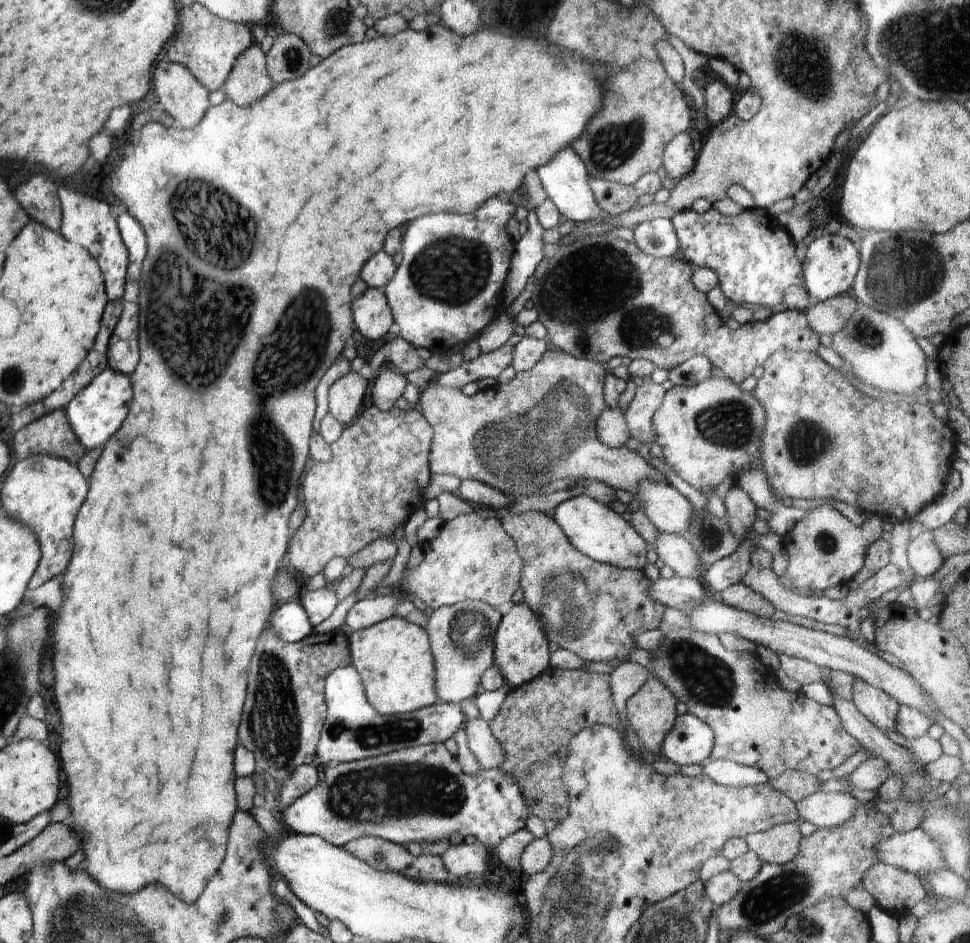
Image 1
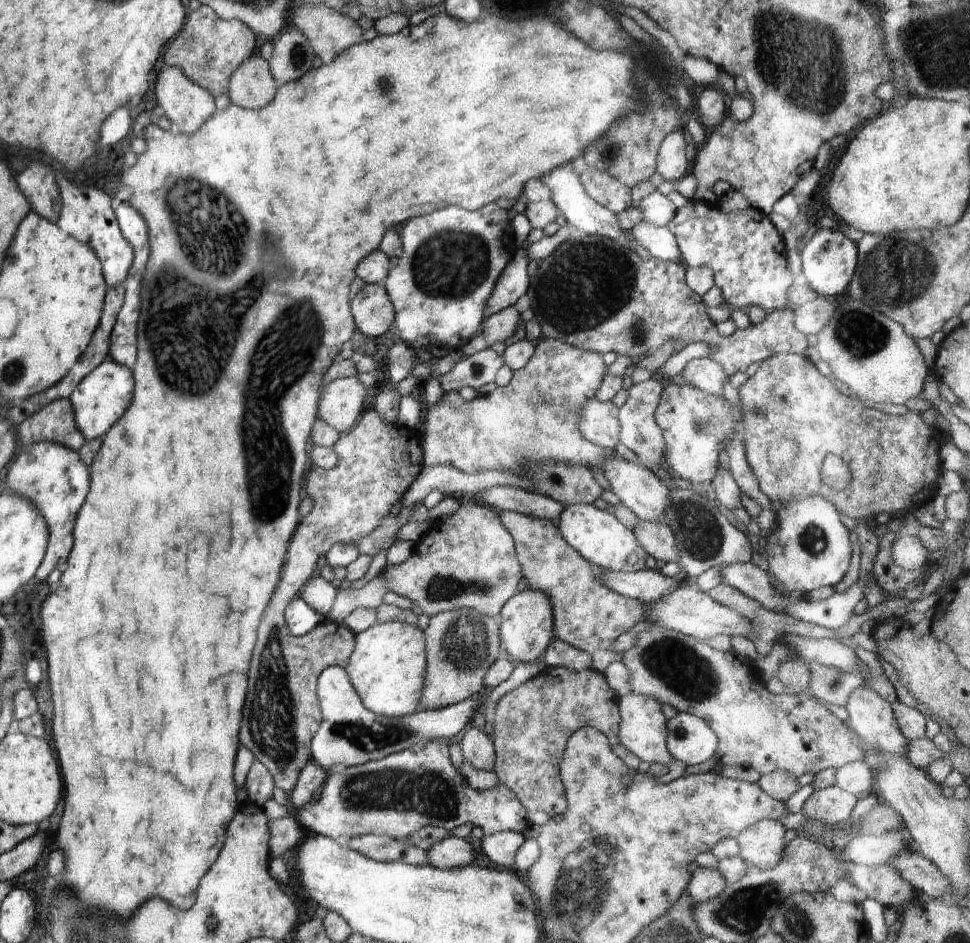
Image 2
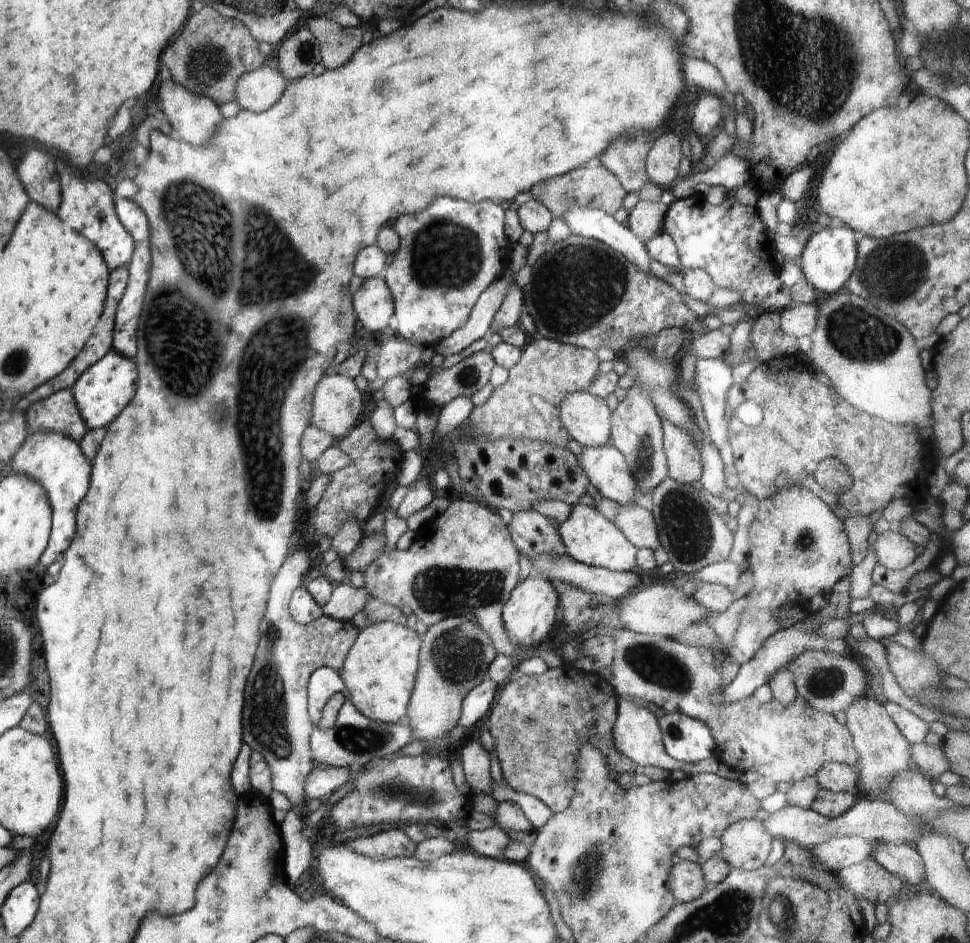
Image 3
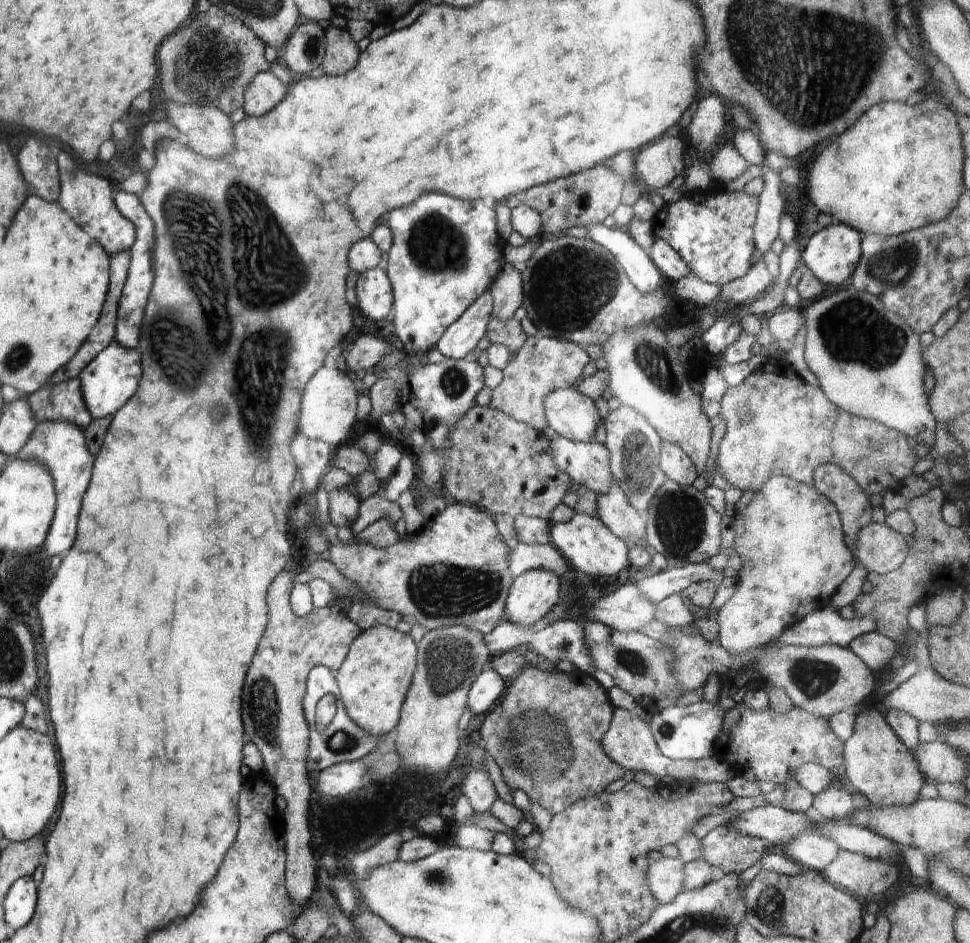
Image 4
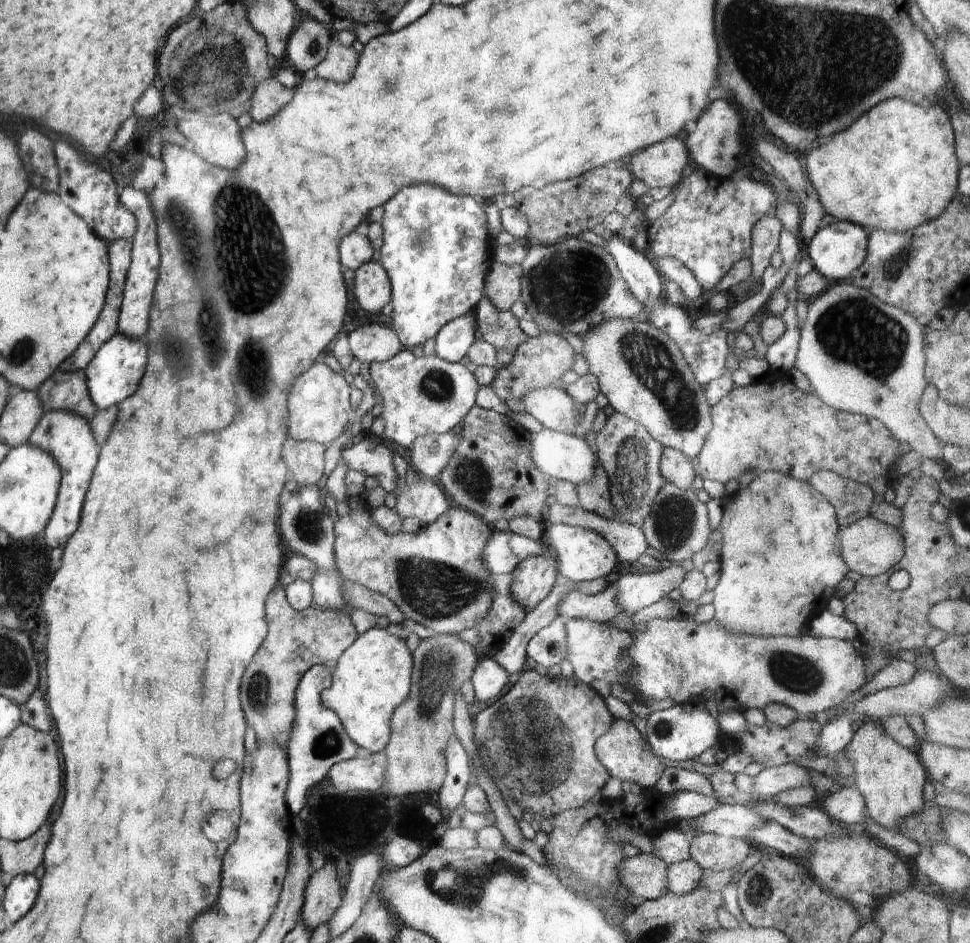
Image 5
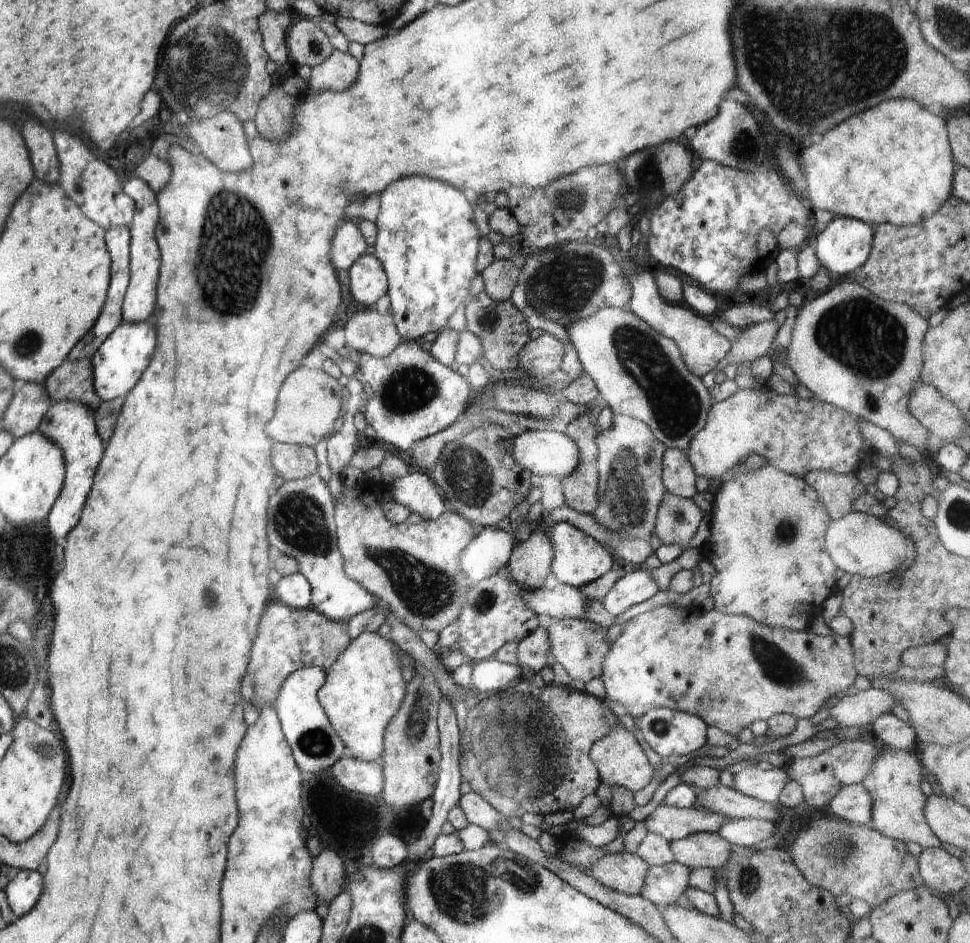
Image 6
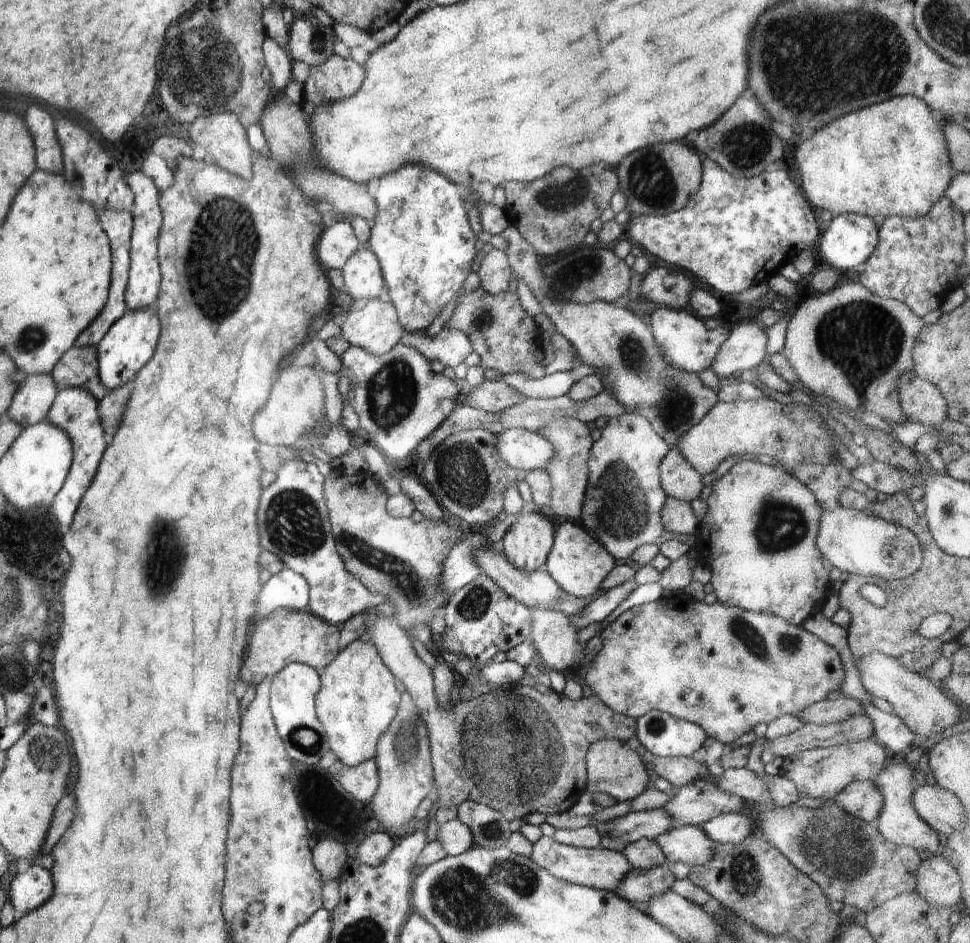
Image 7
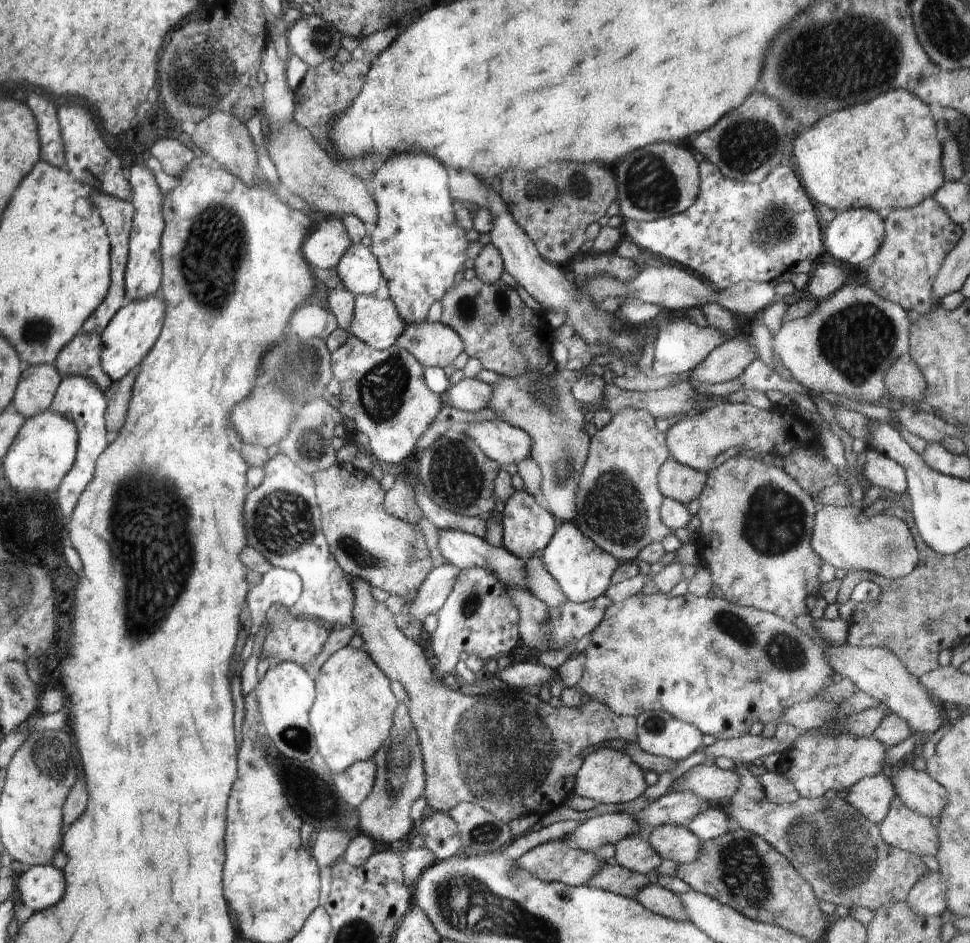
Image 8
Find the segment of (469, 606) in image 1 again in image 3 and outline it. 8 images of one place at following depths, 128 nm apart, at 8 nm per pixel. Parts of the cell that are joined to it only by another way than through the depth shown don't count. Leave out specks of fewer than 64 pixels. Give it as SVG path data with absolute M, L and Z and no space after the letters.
M472 613L462 616L449 616L430 625L421 637L419 652L419 667L415 680L415 687L408 701L407 714L403 721L412 727L415 740L425 740L430 744L427 751L444 753L444 734L457 724L461 713L461 704L465 696L482 681L488 678L487 672L491 662L496 658L497 651L486 631L478 624Z

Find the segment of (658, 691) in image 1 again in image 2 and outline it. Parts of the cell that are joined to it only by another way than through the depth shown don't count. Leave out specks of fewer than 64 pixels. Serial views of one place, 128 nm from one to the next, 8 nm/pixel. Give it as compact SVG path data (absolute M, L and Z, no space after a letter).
M630 692L619 699L621 721L619 726L619 739L632 754L642 762L660 762L670 765L673 758L667 749L668 720L662 713L662 703L655 698L642 693Z

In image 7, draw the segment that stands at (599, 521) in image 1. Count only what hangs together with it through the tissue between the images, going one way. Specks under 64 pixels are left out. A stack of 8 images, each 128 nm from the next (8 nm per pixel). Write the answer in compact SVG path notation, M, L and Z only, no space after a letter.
M564 522L555 532L552 549L544 570L547 571L553 580L568 595L575 598L588 598L594 592L600 590L602 580L616 567L614 559L597 541L577 522Z

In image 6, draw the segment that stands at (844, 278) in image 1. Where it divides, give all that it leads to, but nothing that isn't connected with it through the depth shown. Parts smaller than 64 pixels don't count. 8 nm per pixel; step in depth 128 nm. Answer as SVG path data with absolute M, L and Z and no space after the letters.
M837 217L832 220L822 232L814 235L816 257L832 276L850 276L868 260L872 241L874 240L874 226L852 217Z

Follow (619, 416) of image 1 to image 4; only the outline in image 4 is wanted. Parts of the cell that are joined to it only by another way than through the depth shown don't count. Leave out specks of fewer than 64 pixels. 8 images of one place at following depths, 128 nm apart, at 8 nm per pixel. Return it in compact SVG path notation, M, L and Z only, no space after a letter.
M576 387L552 390L544 402L546 422L559 436L575 442L593 442L601 418L594 402Z

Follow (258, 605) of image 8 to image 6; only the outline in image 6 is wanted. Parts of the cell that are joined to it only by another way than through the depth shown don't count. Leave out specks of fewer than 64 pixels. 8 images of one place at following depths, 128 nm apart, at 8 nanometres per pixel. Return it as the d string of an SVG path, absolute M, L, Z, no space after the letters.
M300 572L285 576L276 586L280 603L293 609L308 609L311 606L311 584Z

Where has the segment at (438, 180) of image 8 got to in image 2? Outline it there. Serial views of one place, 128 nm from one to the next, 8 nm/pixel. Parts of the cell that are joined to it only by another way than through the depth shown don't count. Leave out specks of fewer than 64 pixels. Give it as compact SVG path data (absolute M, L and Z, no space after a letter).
M496 202L484 206L482 210L476 210L476 212L468 212L468 210L462 210L458 206L448 206L448 208L442 208L442 210L436 210L434 214L430 216L420 216L420 218L410 218L402 232L400 232L400 238L402 238L402 252L399 256L398 265L390 268L388 276L384 282L384 287L388 296L390 297L393 309L395 312L395 326L396 334L399 341L404 341L409 347L414 348L415 351L426 352L432 346L446 346L448 350L454 351L464 346L464 342L470 340L470 336L481 332L481 326L484 320L486 320L485 310L487 309L487 302L494 290L494 285L498 280L502 271L506 268L506 265L511 261L513 254L517 251L515 243L512 240L512 228L511 228L511 211L508 211L504 207L500 207Z

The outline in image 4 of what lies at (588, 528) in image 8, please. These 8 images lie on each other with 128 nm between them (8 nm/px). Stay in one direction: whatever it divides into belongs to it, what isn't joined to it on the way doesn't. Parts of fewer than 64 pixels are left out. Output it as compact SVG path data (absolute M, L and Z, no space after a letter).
M626 406L610 411L603 422L606 429L606 440L603 445L610 452L608 466L613 482L622 490L630 506L636 508L640 514L646 515L650 502L667 480L666 474L662 473L659 466L662 440L642 414Z

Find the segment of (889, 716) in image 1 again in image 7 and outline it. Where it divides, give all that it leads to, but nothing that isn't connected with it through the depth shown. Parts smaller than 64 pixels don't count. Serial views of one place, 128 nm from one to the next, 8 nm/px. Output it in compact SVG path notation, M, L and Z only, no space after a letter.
M891 761L886 768L874 779L878 790L882 792L884 806L880 812L880 818L876 821L880 835L894 845L908 846L914 850L924 850L928 855L940 854L941 844L938 834L924 821L914 810L912 796L917 788L915 781L916 767L907 762Z

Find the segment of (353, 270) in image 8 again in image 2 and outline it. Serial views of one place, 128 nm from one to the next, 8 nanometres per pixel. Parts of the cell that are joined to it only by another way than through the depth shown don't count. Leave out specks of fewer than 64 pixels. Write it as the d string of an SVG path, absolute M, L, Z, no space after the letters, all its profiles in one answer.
M365 283L350 300L354 324L366 336L382 336L392 328L395 312L384 284Z

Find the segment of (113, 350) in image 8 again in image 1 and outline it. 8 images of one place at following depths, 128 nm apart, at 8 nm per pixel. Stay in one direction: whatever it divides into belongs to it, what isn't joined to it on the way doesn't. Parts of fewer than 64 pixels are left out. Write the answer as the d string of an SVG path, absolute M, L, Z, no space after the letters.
M107 366L65 406L70 426L73 427L74 434L77 434L87 452L103 447L122 426L122 422L130 412L132 396L131 377Z

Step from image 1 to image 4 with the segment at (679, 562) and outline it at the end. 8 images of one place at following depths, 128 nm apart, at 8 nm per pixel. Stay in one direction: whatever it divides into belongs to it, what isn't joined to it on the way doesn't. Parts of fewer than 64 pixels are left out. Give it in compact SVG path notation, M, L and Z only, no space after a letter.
M614 482L606 494L596 493L596 508L599 520L624 543L646 537L646 515L630 506Z

